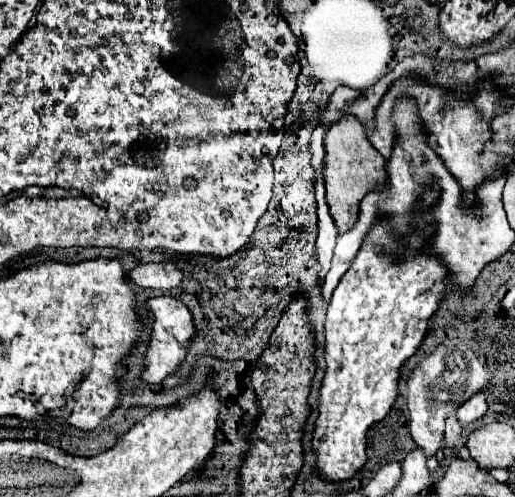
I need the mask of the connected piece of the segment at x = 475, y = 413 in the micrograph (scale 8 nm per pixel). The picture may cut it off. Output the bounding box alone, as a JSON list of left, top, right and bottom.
[456,392,488,426]

